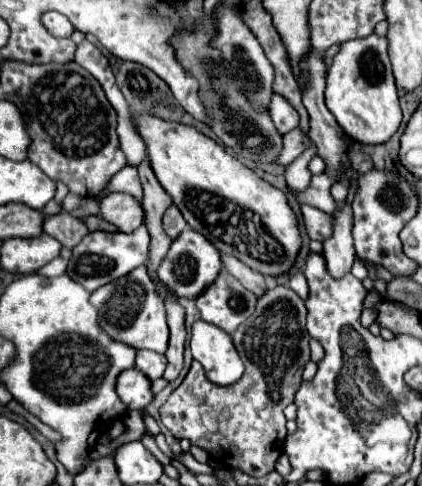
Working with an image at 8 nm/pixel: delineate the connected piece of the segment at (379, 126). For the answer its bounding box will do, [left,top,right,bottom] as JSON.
[327,34,401,144]

